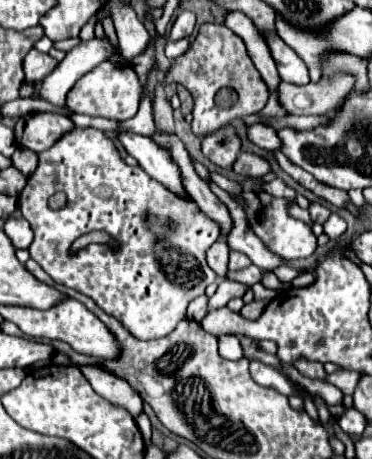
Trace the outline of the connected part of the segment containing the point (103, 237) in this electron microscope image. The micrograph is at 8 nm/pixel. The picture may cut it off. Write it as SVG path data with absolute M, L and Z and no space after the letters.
M88 232L88 234L84 234L84 236L80 236L74 244L72 244L72 248L70 248L70 254L74 254L74 252L78 252L80 248L84 248L84 246L88 246L88 244L92 244L92 242L98 242L98 244L106 244L106 246L112 246L112 248L116 248L118 246L118 242L108 234L108 232Z

